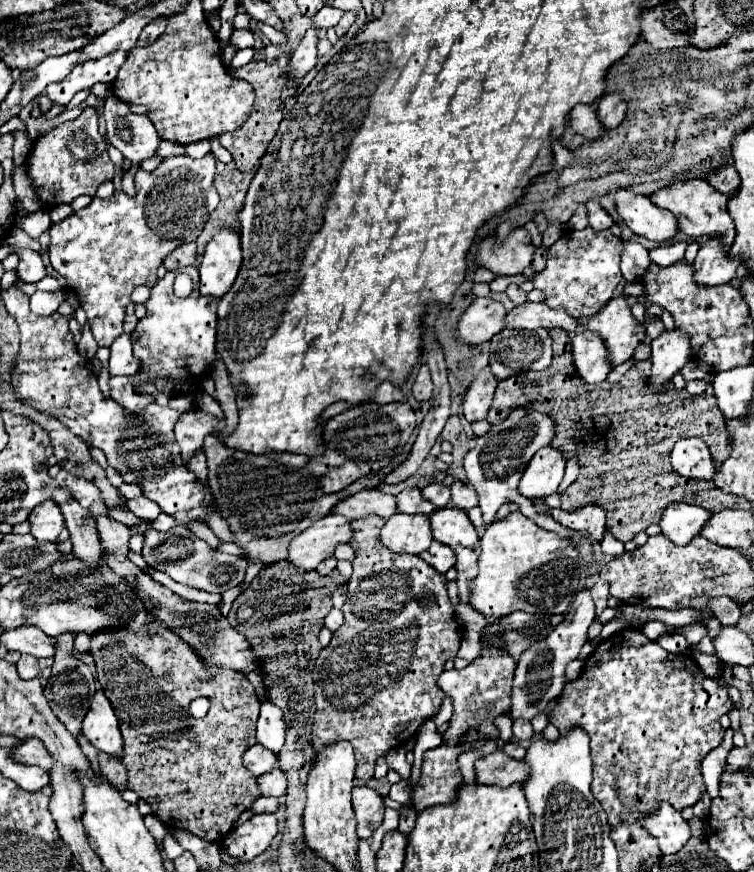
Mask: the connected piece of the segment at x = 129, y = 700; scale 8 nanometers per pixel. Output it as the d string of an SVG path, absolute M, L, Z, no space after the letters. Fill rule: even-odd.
M153 622L153 626L145 626L145 634L137 634L137 632L131 632L131 630L125 630L125 626L121 626L121 630L101 630L101 634L93 634L91 636L91 656L97 664L97 678L103 686L103 692L105 696L109 698L109 702L113 704L113 710L119 718L119 728L121 728L121 734L123 734L123 756L121 756L121 762L123 766L127 768L127 788L131 788L133 792L139 794L139 798L143 798L153 814L171 830L175 828L183 828L183 830L189 830L191 834L203 838L203 840L209 840L209 842L217 842L217 840L223 840L229 830L233 828L233 822L241 816L243 810L247 810L251 806L251 802L255 798L259 798L259 790L257 790L257 784L255 784L255 776L249 774L249 770L243 766L243 752L255 744L255 724L257 724L257 718L259 718L259 698L253 690L253 686L249 684L249 680L235 672L235 670L229 670L229 668L209 668L205 666L199 656L179 638L175 636L171 630L163 628L161 622ZM199 696L205 696L209 698L211 702L211 708L207 712L205 718L201 720L195 720L193 716L189 716L187 708L191 704L193 698L199 698Z

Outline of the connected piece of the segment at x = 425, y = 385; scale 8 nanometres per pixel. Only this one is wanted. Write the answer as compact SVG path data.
M421 366L419 370L419 378L415 378L413 382L413 388L411 388L415 400L429 400L431 398L431 392L433 392L433 382L431 382L431 376L429 376L429 370L427 366Z

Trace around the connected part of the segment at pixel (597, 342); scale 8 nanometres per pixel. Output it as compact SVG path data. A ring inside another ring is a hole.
M585 330L577 332L571 344L573 344L573 364L577 376L581 376L581 380L587 384L603 382L611 370L611 366L607 364L607 352L603 340L597 334Z

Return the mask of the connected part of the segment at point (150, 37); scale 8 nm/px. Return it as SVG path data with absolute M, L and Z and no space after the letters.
M157 18L153 22L149 22L143 32L139 34L139 40L137 40L137 46L149 46L151 42L155 42L157 36L161 36L161 32L165 32L165 26L167 26L167 18Z

